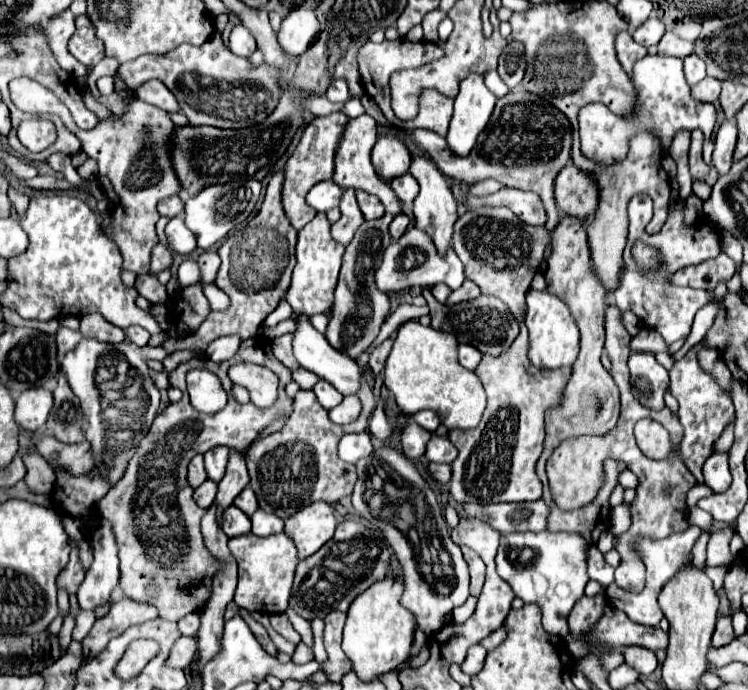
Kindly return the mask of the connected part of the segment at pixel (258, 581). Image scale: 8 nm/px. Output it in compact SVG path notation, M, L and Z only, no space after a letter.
M253 533L229 539L229 549L239 563L239 585L235 591L235 603L247 611L259 613L283 613L291 595L291 581L295 577L295 565L299 563L297 549L285 533L271 537L257 537Z

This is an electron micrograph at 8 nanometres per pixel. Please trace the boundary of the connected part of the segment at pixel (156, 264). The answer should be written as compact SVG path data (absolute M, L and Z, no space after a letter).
M155 245L151 253L151 273L161 273L165 269L171 269L173 265L173 253L165 245Z

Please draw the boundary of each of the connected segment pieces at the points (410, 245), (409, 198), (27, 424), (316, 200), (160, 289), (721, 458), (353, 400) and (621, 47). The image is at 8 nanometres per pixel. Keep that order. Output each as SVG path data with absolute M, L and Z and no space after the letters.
M415 227L407 229L407 233L401 239L393 241L385 249L383 263L375 269L375 285L383 293L397 293L411 287L433 287L441 281L451 289L459 289L465 281L463 263L459 261L453 249L451 253L447 253L445 259L441 259L439 253L435 253L435 245L431 245L431 241L427 241L427 237L423 237L423 233L419 233L419 229Z
M405 173L405 175L391 181L391 189L395 191L395 195L401 203L413 203L417 193L419 193L419 183L413 175Z
M41 387L27 389L19 395L15 403L15 421L27 431L37 431L41 425L45 425L51 407L53 407L51 391L45 391Z
M331 179L327 181L319 181L315 187L311 187L311 191L307 193L307 203L315 209L315 211L327 211L339 205L339 197L341 197L341 187L335 185Z
M139 275L135 281L135 289L141 297L145 297L149 303L165 303L169 299L165 285L157 281L155 275Z
M727 453L711 455L705 461L705 465L703 465L703 477L705 477L705 485L711 491L723 493L731 485L731 473L729 473L729 465L727 465Z
M349 395L345 397L337 407L333 407L329 411L329 419L337 425L345 425L345 423L351 423L359 417L361 413L361 401L357 395Z
M621 31L615 39L615 49L617 49L617 59L621 63L621 67L625 69L625 73L631 75L631 69L633 69L633 63L641 57L647 55L647 47L639 45L633 41L631 33L629 31Z

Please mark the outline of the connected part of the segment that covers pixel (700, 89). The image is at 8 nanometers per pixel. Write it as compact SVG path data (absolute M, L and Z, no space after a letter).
M705 77L701 83L691 87L691 97L705 103L717 103L719 91L721 91L721 83L713 77Z

